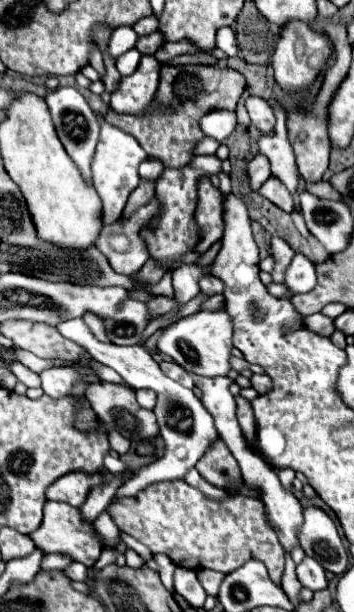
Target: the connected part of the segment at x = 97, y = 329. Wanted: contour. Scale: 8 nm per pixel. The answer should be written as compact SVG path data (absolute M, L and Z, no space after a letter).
M87 312L87 320L84 320L85 323L88 323L88 326L94 336L101 342L109 343L109 339L106 337L105 324L102 318L99 318L96 314Z

